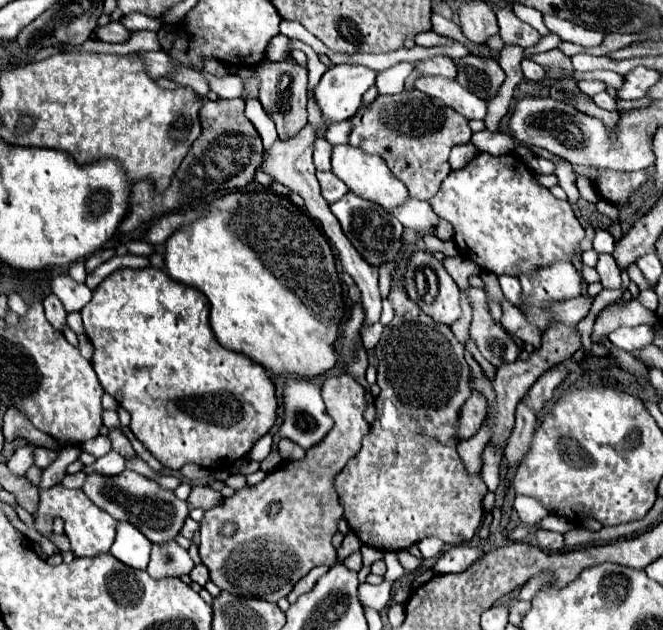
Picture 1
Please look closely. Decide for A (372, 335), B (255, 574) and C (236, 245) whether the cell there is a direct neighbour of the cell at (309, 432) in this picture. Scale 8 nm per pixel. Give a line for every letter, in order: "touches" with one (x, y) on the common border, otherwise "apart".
A: apart
B: touches (329, 415)
C: touches (298, 377)

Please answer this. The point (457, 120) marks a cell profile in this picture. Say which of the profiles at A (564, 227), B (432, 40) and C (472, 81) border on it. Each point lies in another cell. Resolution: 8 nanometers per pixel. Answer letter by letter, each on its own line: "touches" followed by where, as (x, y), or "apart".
A: touches (440, 185)
B: apart
C: apart

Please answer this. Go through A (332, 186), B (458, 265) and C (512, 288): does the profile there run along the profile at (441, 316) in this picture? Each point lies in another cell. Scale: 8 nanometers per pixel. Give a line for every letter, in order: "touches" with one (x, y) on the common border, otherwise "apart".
A: apart
B: touches (452, 277)
C: apart

